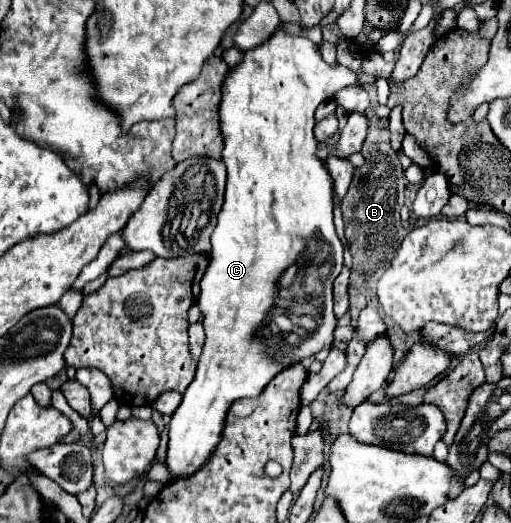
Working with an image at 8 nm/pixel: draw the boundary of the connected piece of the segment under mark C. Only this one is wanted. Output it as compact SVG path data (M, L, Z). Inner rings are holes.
M278 27L276 33L266 43L244 53L244 61L228 73L222 85L224 93L220 103L220 127L224 135L222 161L228 169L226 197L224 197L222 211L218 213L216 229L212 233L210 263L200 281L202 291L196 303L204 317L206 343L198 359L196 377L190 383L190 387L184 391L184 399L180 407L174 411L170 421L170 443L168 443L166 465L172 477L188 477L208 461L210 453L220 441L226 413L236 399L258 397L280 371L284 371L294 363L304 361L306 357L316 355L320 349L332 343L332 333L336 327L336 315L332 311L334 307L332 277L338 277L342 269L344 247L332 223L334 179L326 169L324 161L316 157L318 141L312 129L314 129L316 107L324 101L334 99L340 87L348 87L356 83L360 85L360 75L356 71L340 63L328 65L326 61L322 61L316 43L304 37L292 37L286 31L282 31L282 27ZM314 233L318 233L324 241L332 245L332 277L324 281L324 317L320 329L316 329L312 337L304 339L296 349L292 349L292 353L276 359L274 353L268 353L268 349L264 349L260 343L254 341L254 335L264 325L264 317L268 313L268 301L276 297L276 281L280 279L280 273L284 273L284 269L292 265L292 261L296 261L298 253L304 249L308 241L308 235Z

